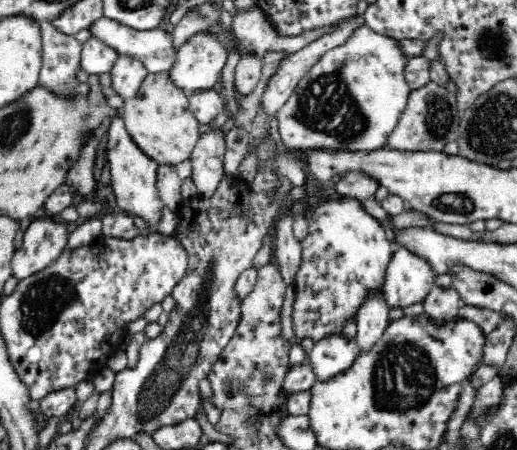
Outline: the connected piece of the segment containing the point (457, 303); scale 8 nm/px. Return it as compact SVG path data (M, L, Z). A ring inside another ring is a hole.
M434 284L425 295L423 304L424 312L428 312L439 323L444 323L458 318L462 301L454 286L444 289Z

